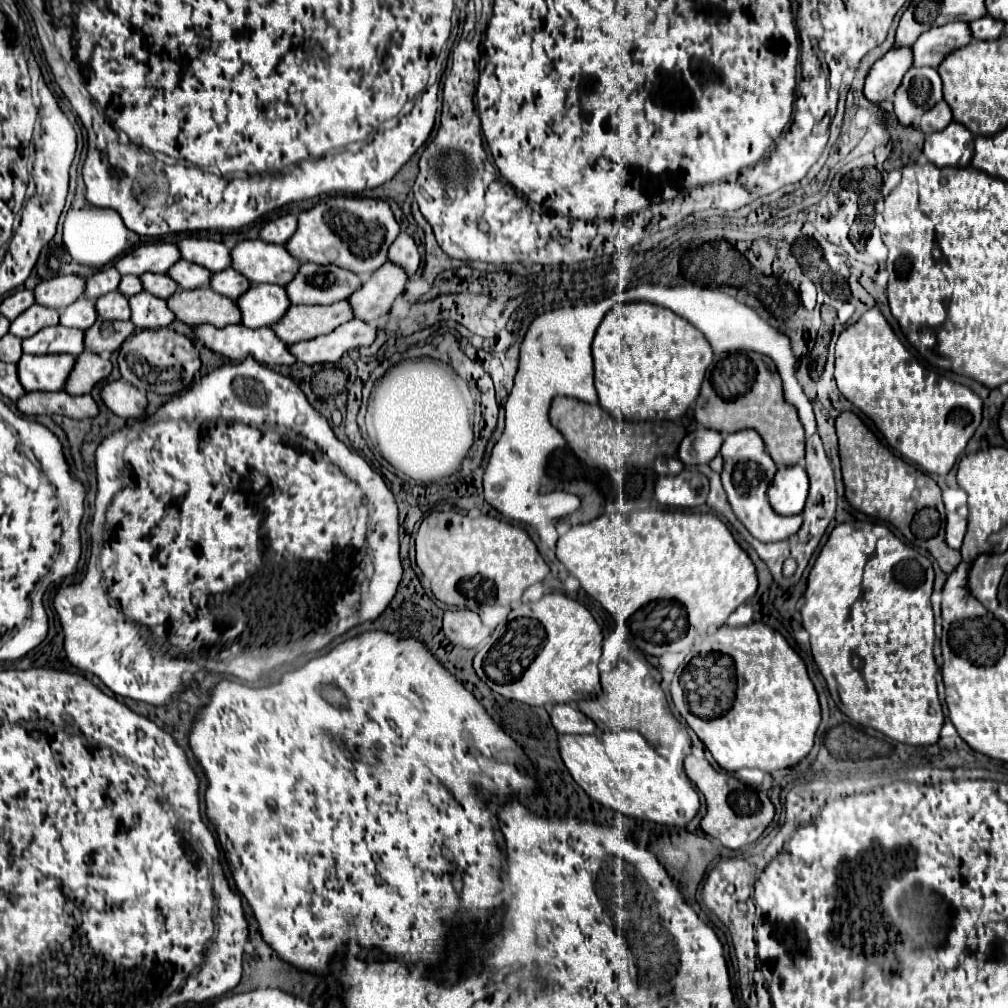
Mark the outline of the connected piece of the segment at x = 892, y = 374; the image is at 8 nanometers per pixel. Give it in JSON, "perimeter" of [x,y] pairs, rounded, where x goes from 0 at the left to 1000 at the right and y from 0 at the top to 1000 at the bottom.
{"perimeter":[[[871,305],[861,307],[847,322],[837,326],[829,340],[829,380],[833,390],[867,418],[881,441],[921,469],[938,471],[974,418],[972,394],[954,380],[946,380],[923,366],[895,342]]]}

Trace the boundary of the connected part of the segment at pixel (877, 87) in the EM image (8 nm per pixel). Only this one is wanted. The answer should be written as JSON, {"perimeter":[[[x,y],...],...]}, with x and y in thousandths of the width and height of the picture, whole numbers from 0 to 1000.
{"perimeter":[[[895,47],[891,51],[881,51],[875,59],[871,59],[857,84],[857,96],[865,102],[875,102],[883,98],[889,88],[893,86],[893,80],[897,72],[905,66],[905,49]]]}

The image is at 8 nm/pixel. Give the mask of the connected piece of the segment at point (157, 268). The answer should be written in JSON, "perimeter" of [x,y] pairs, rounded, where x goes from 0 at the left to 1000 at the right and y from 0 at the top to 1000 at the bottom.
{"perimeter":[[[151,241],[139,243],[115,259],[115,267],[121,273],[143,273],[143,271],[165,271],[171,261],[181,257],[175,241]]]}

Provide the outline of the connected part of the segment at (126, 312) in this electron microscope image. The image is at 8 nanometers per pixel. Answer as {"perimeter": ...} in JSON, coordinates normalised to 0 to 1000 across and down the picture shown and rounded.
{"perimeter":[[[117,289],[101,293],[95,301],[95,309],[101,316],[119,316],[119,318],[129,318],[129,305],[127,305],[127,295],[119,293]]]}

